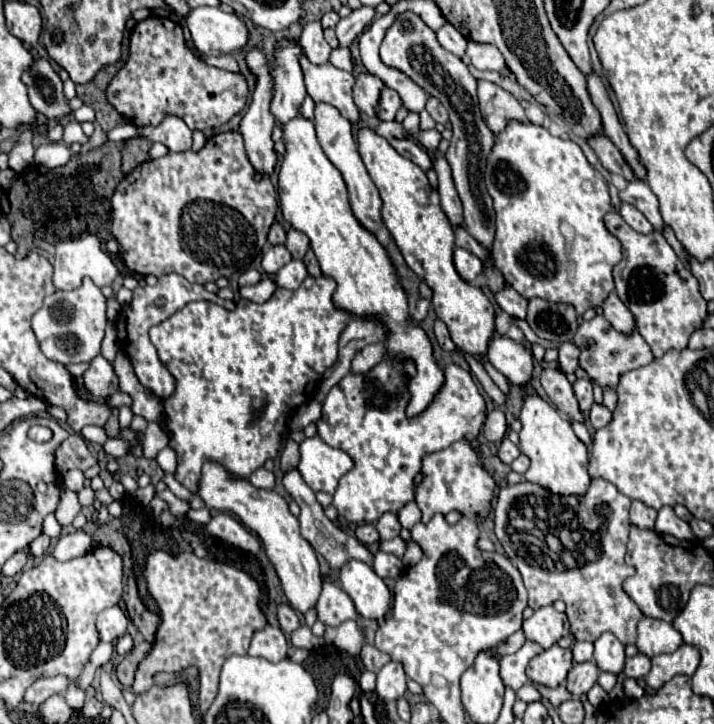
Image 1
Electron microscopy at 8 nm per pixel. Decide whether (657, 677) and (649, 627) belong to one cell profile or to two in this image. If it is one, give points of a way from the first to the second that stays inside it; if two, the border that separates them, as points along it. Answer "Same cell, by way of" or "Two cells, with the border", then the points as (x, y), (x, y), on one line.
Two cells, with the border (651, 659), (653, 658), (653, 656), (675, 652), (675, 650), (677, 650), (677, 648), (679, 648), (679, 646), (682, 646), (684, 643)

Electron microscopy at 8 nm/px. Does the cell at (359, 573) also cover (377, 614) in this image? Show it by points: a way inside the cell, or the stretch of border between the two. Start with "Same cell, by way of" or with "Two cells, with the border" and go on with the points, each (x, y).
Same cell, by way of (379, 590)

